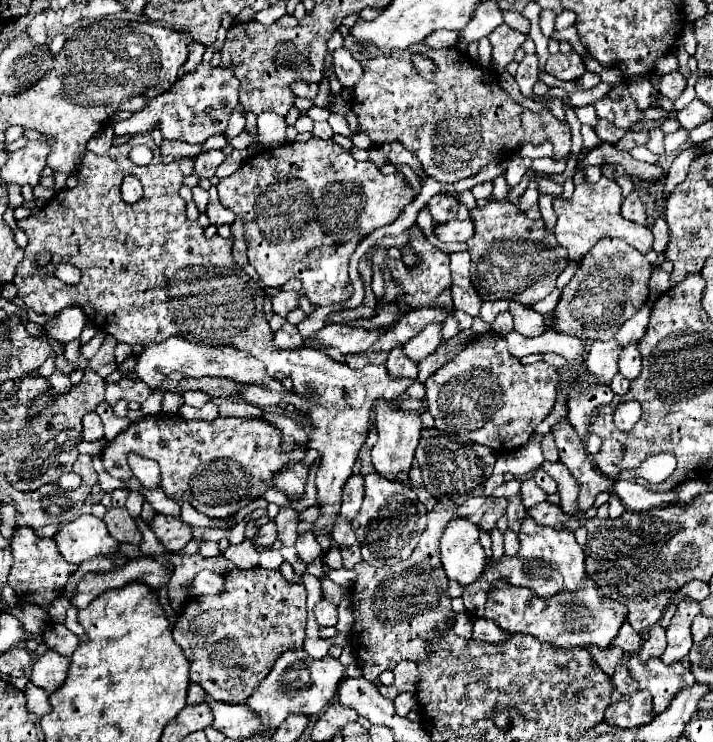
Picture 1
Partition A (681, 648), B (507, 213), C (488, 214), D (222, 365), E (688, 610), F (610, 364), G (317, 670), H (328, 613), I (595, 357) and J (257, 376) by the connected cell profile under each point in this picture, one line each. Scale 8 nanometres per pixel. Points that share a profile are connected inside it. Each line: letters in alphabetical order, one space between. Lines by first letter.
A E
B C
D J
F I
G
H

